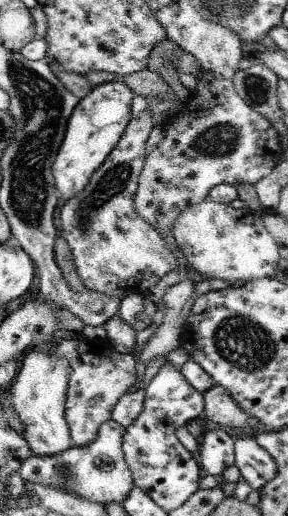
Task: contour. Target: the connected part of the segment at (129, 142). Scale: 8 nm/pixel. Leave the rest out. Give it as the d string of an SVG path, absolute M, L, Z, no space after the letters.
M135 95L131 103L131 120L124 135L104 160L104 163L92 174L88 187L69 199L60 207L59 231L67 239L73 251L77 274L82 278L86 289L124 299L128 294L146 295L148 289L158 283L166 273L176 270L181 264L166 248L164 237L155 227L135 212L134 196L138 189L138 178L145 160L145 143L154 127L149 112L149 99Z

